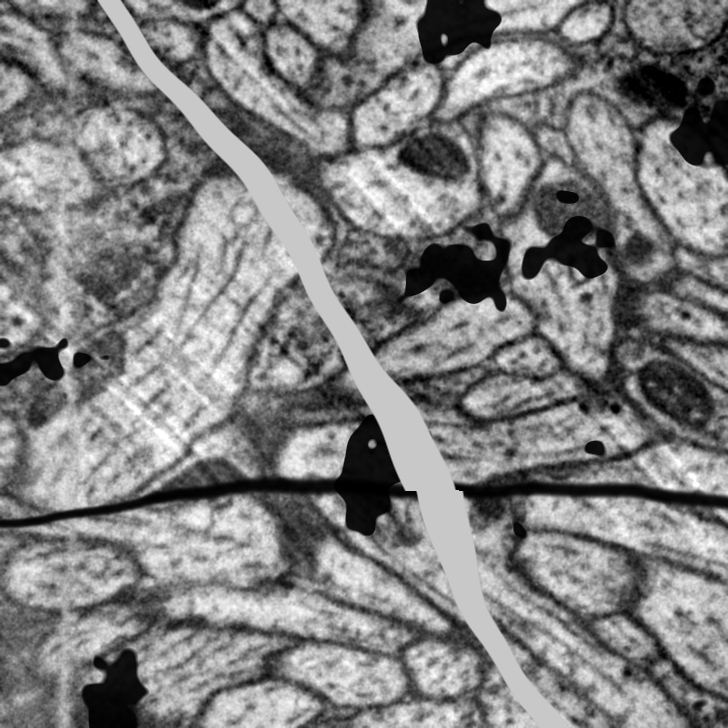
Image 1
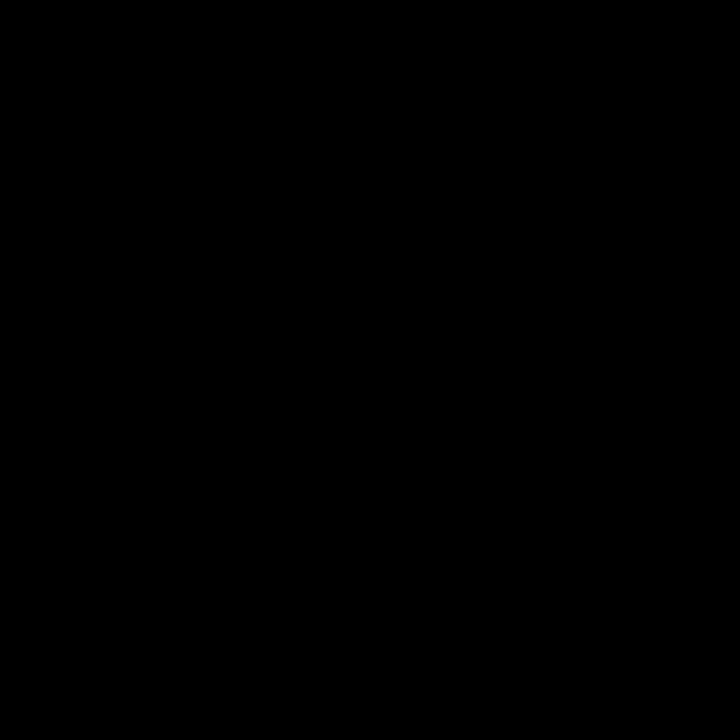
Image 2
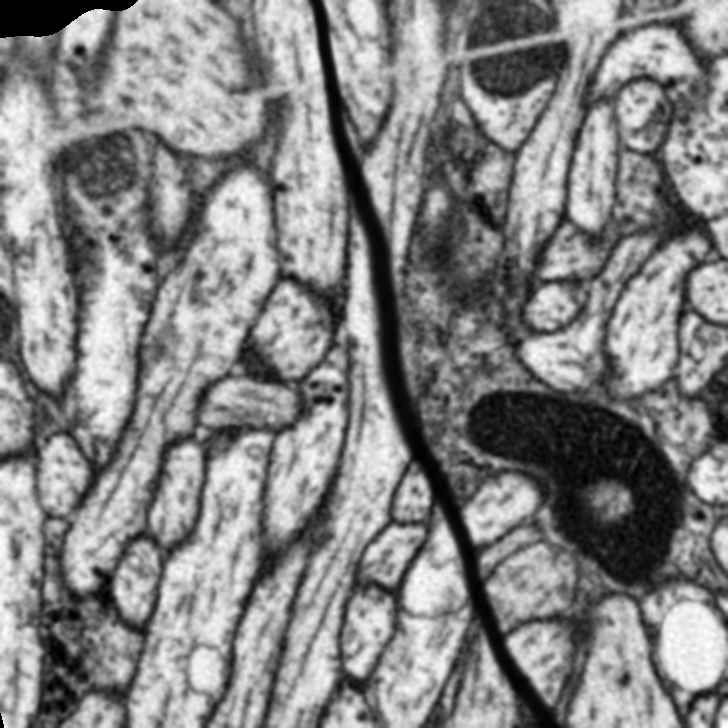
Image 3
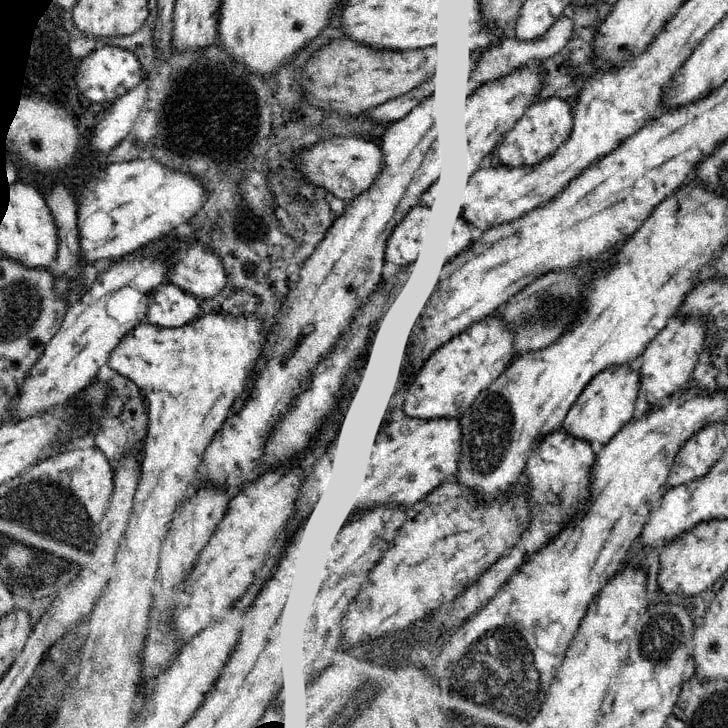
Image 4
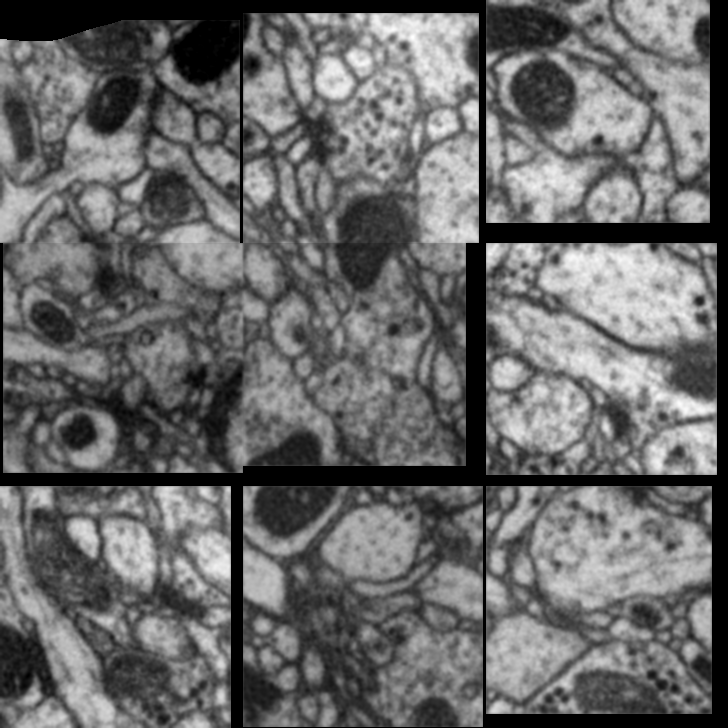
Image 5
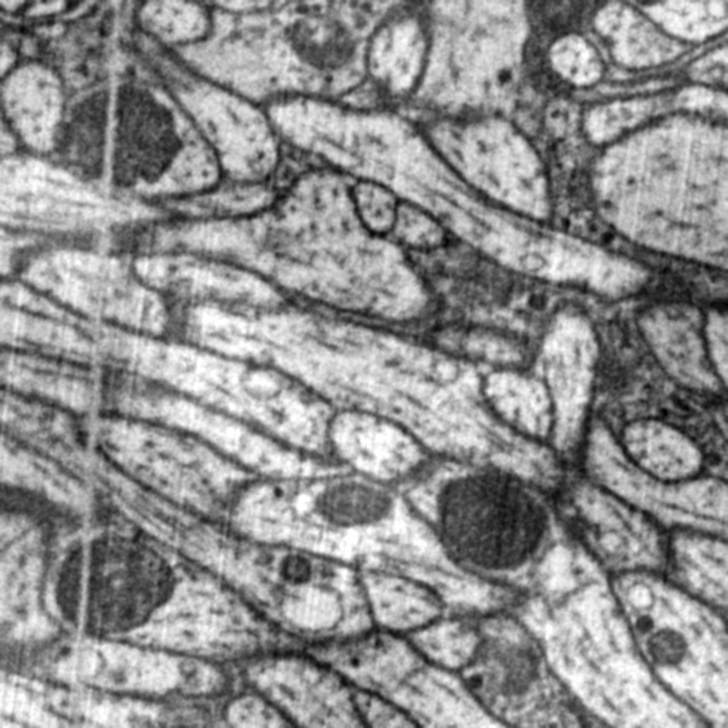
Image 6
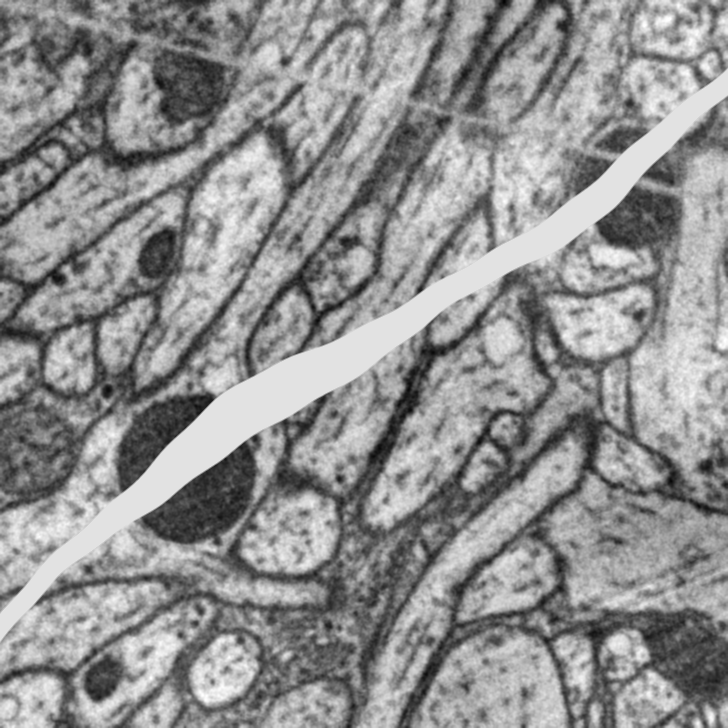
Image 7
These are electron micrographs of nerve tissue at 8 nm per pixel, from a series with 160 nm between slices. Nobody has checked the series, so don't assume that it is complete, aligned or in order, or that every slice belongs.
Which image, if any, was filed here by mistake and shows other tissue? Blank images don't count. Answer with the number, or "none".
5

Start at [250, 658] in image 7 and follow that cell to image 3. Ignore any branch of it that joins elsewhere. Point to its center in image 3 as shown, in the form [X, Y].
[370, 619]

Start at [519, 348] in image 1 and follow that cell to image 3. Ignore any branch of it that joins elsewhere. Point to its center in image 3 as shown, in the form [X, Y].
[413, 498]

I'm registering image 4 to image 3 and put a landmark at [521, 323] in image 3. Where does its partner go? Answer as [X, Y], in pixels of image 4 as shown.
[179, 303]

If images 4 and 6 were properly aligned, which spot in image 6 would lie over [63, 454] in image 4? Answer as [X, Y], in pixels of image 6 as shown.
[199, 133]

